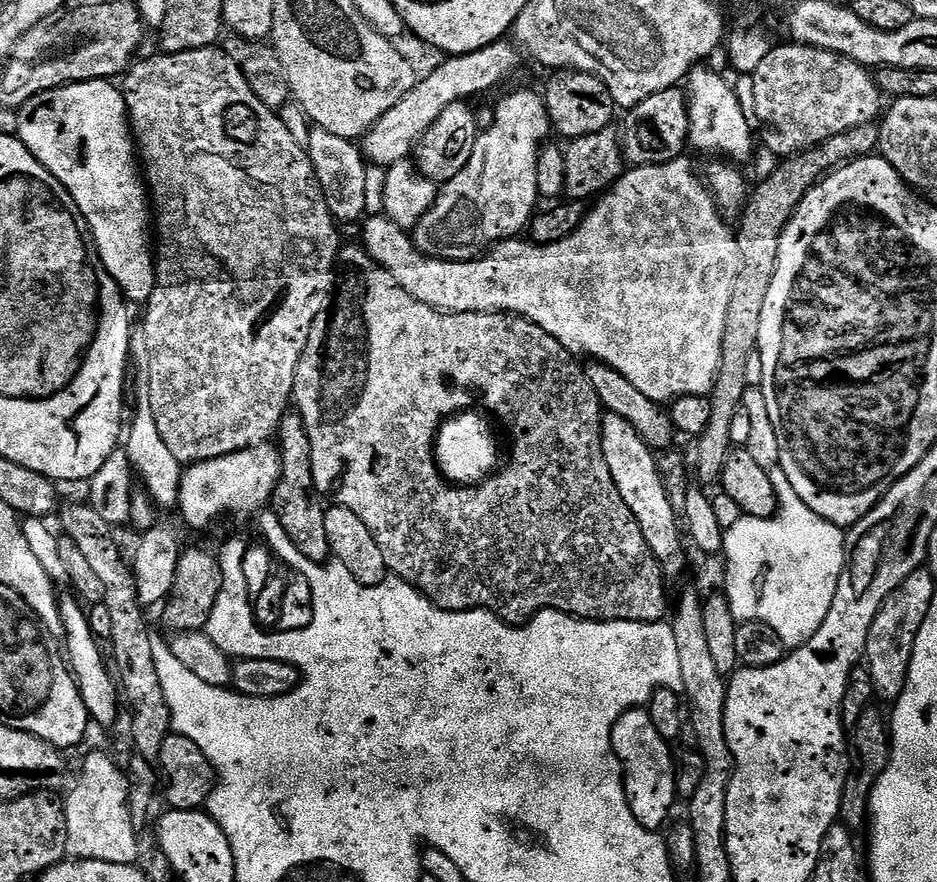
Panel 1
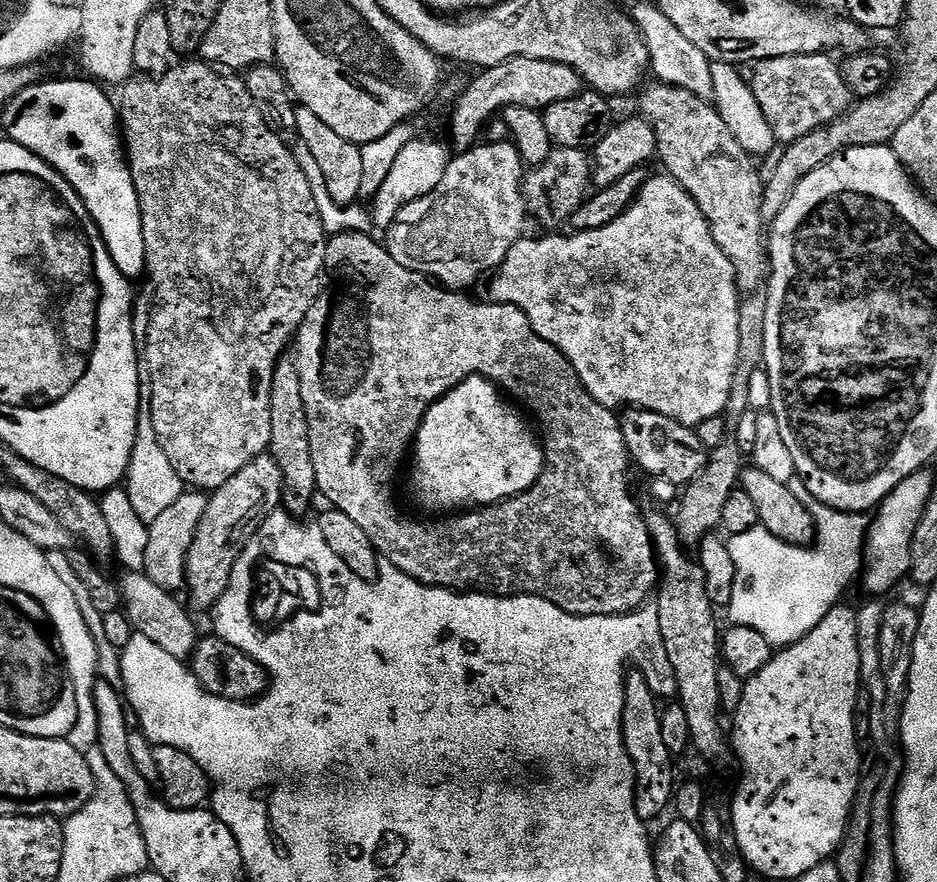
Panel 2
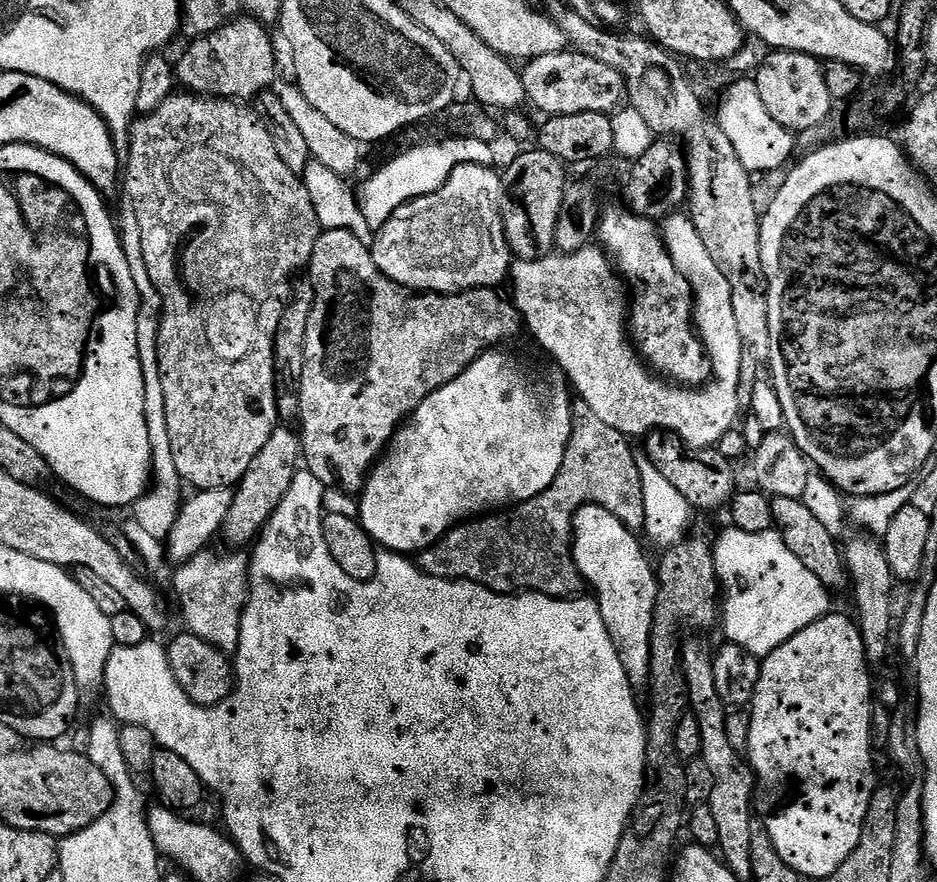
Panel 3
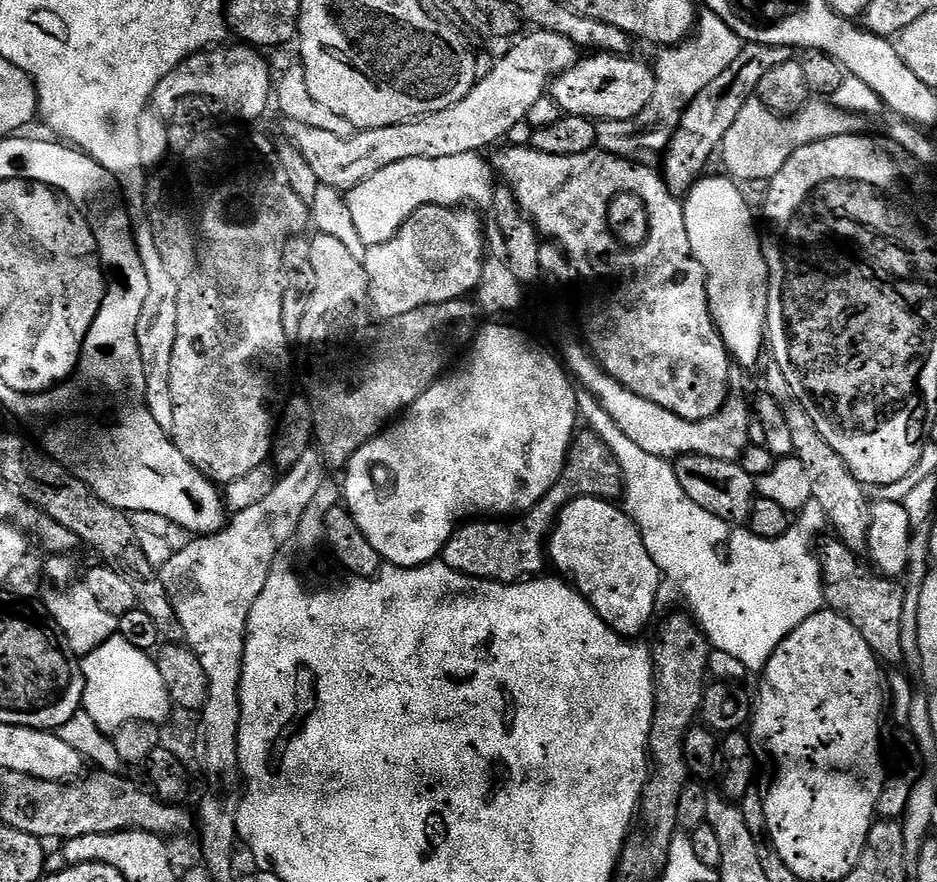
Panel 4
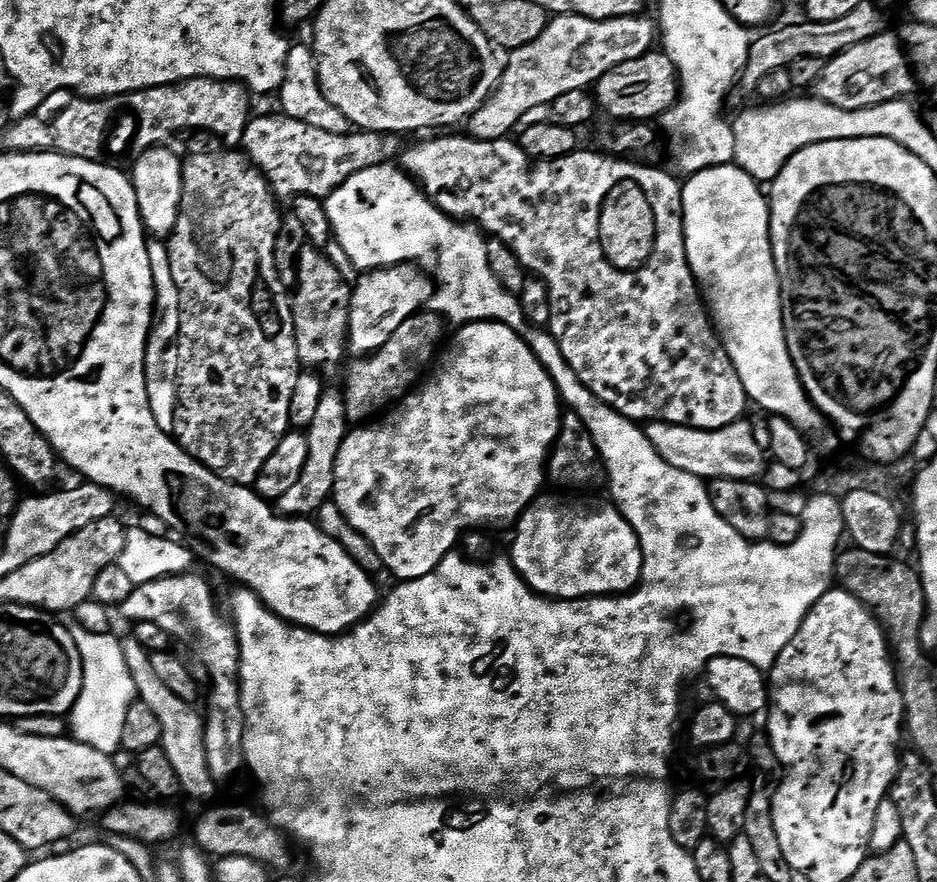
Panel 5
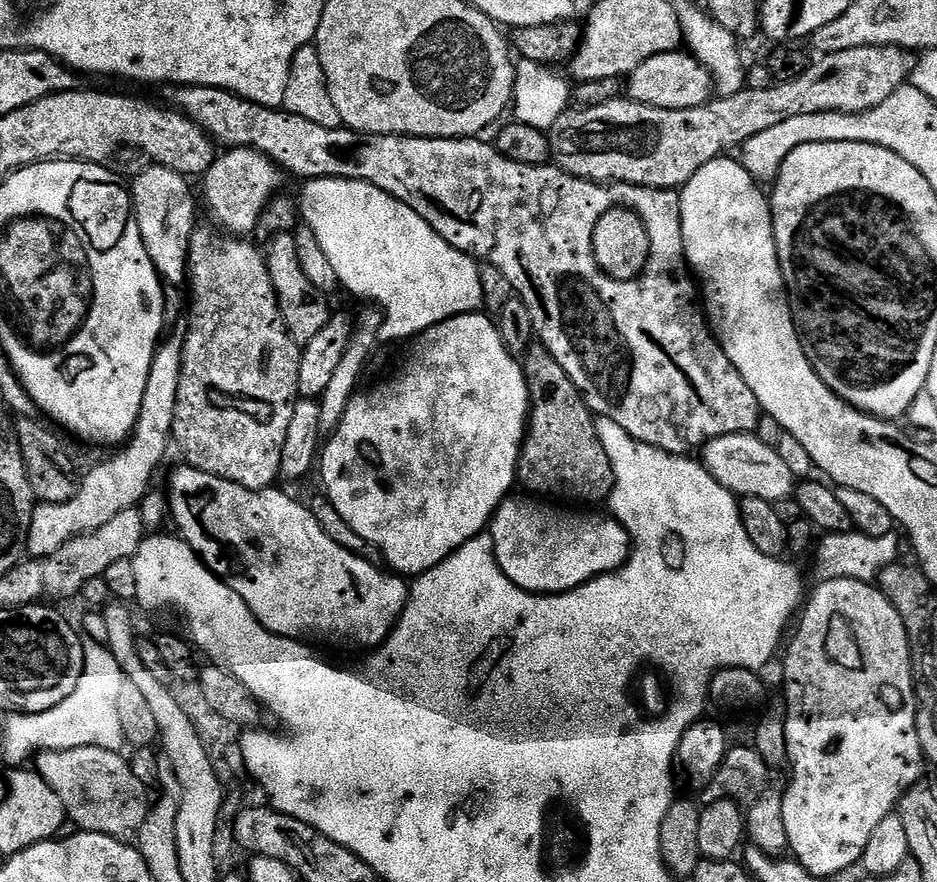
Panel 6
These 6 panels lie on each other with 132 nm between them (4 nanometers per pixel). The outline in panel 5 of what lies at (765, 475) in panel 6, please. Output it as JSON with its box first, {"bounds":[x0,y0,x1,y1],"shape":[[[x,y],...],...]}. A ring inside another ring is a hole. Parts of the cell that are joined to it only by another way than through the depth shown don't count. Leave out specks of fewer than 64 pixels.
{"bounds":[646,419,766,482],"shape":[[[747,419],[709,432],[653,420],[646,431],[654,450],[670,466],[678,466],[678,470],[686,470],[686,474],[699,476],[705,482],[718,478],[759,481],[764,475],[766,452],[759,448]]]}

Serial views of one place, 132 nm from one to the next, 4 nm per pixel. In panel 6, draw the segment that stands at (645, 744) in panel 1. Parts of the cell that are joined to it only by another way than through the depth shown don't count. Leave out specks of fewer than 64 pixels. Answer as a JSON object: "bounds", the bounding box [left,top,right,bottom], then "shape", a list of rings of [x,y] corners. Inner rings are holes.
{"bounds":[490,494,632,594],"shape":[[[528,494],[516,495],[509,495],[507,500],[501,502],[490,525],[496,561],[514,586],[537,594],[569,592],[608,572],[616,572],[628,563],[632,555],[632,537],[615,516],[599,516],[596,510],[573,510],[568,506],[557,506]]]}

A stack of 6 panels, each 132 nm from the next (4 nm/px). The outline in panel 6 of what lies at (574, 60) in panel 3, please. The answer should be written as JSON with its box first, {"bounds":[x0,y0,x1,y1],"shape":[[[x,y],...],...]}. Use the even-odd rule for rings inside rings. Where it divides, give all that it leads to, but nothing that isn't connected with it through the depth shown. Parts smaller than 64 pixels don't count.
{"bounds":[626,50,714,110],"shape":[[[677,50],[642,62],[642,66],[627,77],[626,92],[637,104],[658,106],[662,110],[690,110],[713,99],[714,83],[712,73],[692,52]]]}

